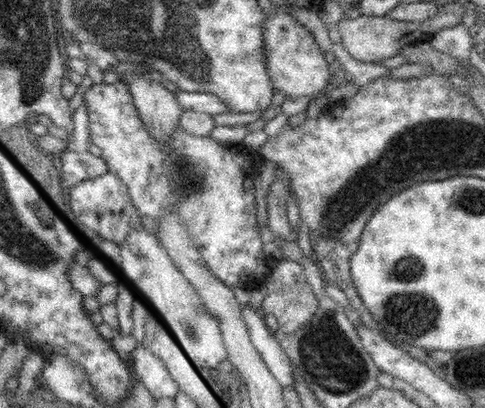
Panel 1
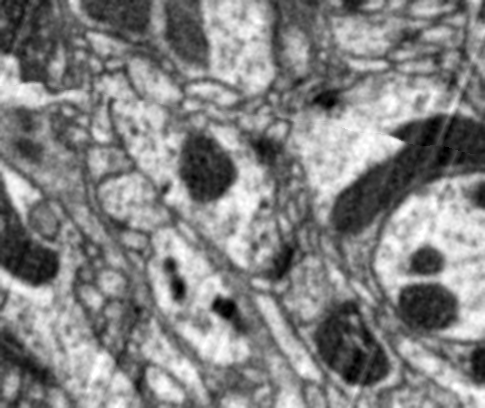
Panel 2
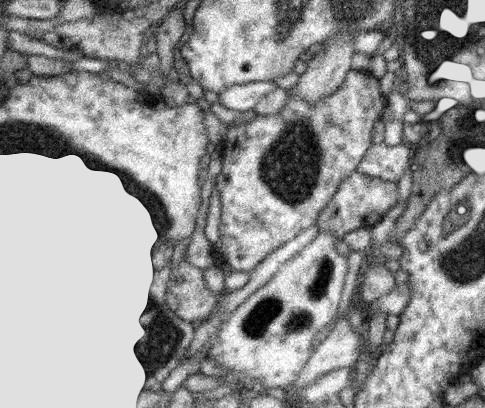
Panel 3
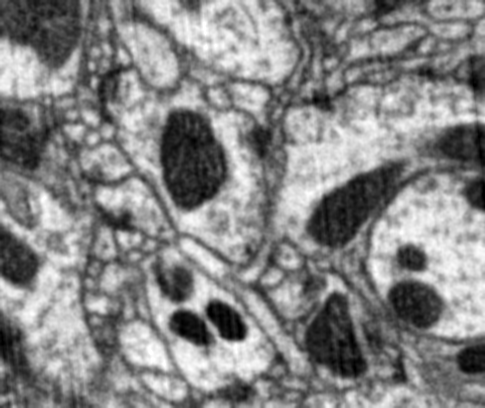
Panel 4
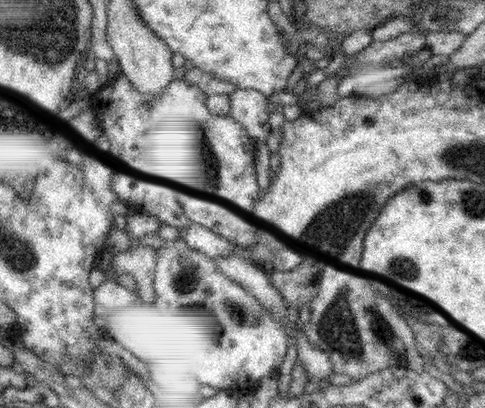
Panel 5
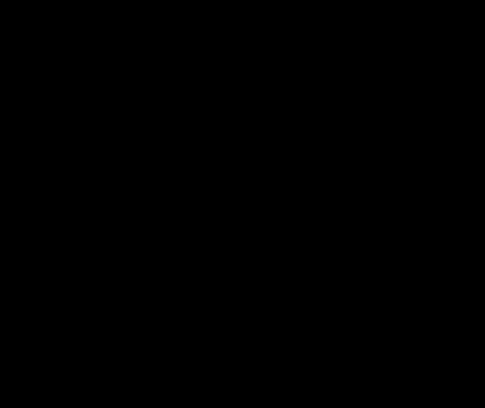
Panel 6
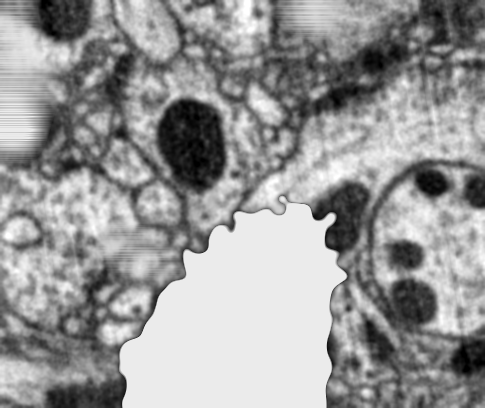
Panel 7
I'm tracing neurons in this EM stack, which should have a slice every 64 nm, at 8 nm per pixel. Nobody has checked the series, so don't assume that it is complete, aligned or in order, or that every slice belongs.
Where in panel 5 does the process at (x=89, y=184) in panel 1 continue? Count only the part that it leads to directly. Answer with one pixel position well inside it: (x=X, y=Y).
(x=147, y=189)

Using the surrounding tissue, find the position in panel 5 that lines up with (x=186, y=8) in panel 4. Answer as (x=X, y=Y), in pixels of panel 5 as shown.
(x=180, y=19)

